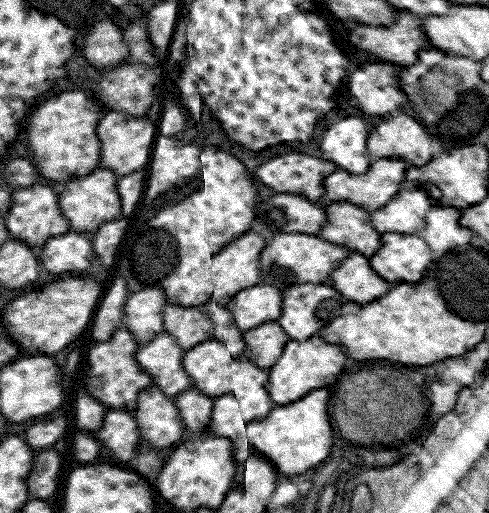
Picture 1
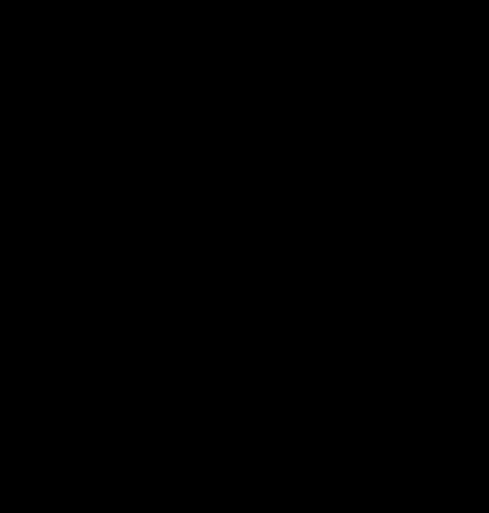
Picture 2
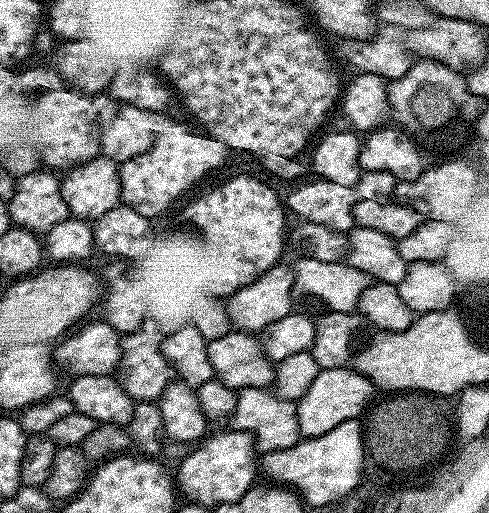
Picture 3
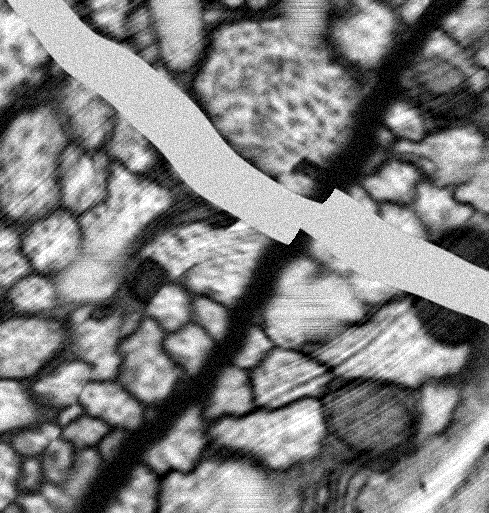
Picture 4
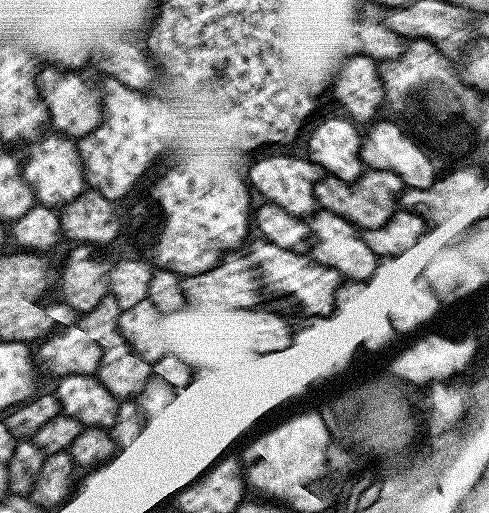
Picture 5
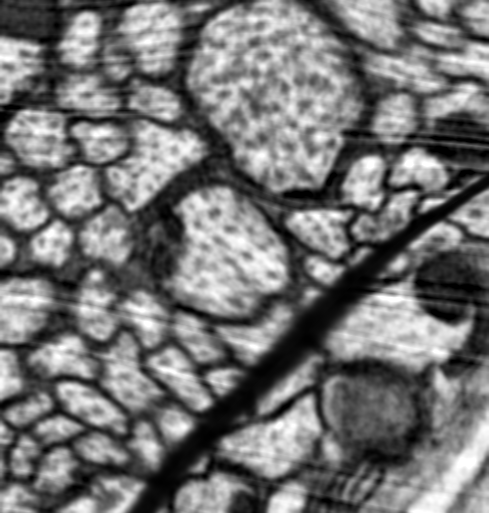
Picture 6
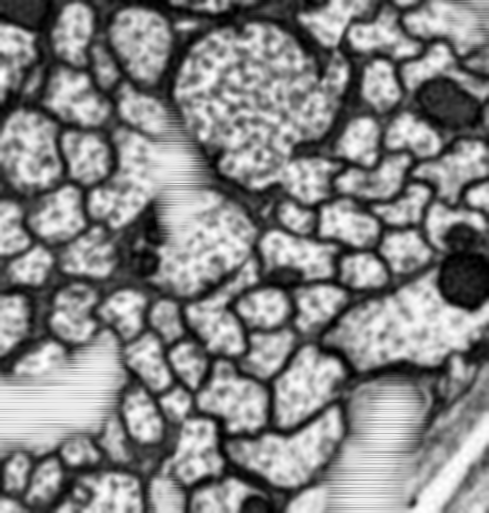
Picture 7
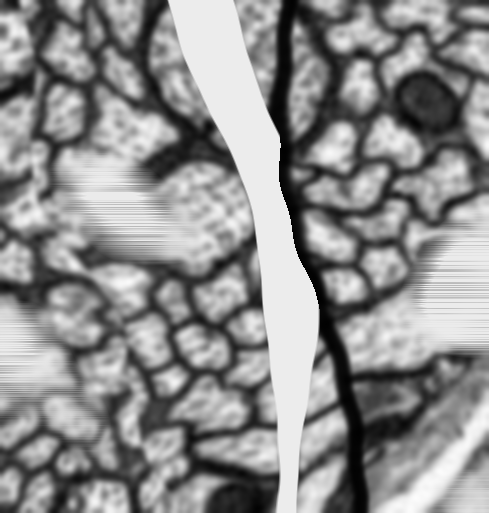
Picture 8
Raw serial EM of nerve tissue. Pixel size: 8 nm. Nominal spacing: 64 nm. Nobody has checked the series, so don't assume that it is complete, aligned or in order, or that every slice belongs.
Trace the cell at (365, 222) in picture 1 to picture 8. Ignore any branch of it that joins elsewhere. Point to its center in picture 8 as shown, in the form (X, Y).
(312, 233)

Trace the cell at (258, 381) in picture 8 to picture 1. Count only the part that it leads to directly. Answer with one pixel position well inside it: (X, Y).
(265, 345)

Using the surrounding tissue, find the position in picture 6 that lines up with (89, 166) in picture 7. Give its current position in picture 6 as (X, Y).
(98, 150)

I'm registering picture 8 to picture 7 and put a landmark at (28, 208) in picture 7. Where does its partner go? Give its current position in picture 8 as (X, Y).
(0, 197)

